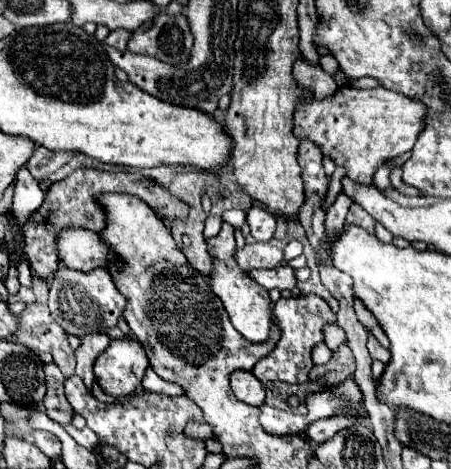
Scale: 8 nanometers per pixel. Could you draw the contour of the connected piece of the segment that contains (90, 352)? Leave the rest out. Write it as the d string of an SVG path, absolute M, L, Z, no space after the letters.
M91 333L87 337L81 339L81 347L75 351L77 355L77 369L75 373L83 379L83 383L87 386L89 392L92 391L93 371L91 371L91 359L97 357L105 347L109 347L111 339L109 335L101 335L101 333Z

